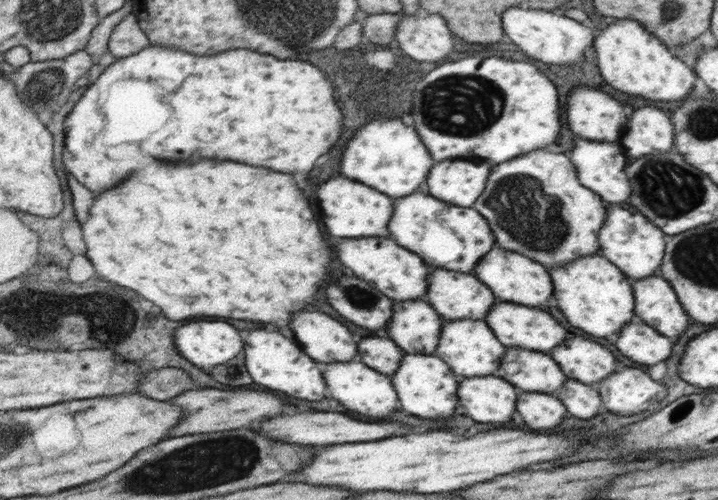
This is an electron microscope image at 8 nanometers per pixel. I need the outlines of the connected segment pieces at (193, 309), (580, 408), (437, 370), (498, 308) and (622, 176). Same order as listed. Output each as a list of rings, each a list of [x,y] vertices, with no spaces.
[[[202,160],[198,164],[164,164],[154,162],[144,166],[144,170],[136,172],[134,178],[96,200],[90,220],[82,225],[85,242],[88,246],[88,256],[98,266],[102,278],[108,278],[119,285],[138,290],[154,304],[162,306],[164,312],[172,320],[192,320],[192,318],[208,318],[208,316],[224,316],[236,320],[250,320],[250,322],[266,322],[266,324],[282,324],[286,326],[294,312],[304,310],[306,304],[314,302],[318,288],[324,284],[330,272],[332,248],[326,244],[320,226],[312,214],[308,198],[300,192],[294,178],[290,174],[278,174],[266,168],[254,168],[240,162],[216,162],[216,160]]]
[[[568,380],[553,395],[560,398],[576,418],[594,418],[602,408],[602,399],[596,386],[582,384],[579,380]]]
[[[406,352],[400,365],[397,372],[392,374],[391,378],[398,394],[400,394],[402,408],[408,414],[418,416],[418,418],[428,418],[428,420],[444,420],[444,418],[450,418],[454,414],[454,410],[458,406],[459,396],[456,396],[456,390],[459,390],[459,386],[456,376],[452,374],[452,368],[450,368],[445,360],[436,354],[408,354]]]
[[[498,300],[485,318],[485,322],[505,347],[519,346],[526,350],[548,353],[552,348],[561,346],[566,338],[566,330],[548,312],[512,302]]]
[[[578,140],[569,157],[577,169],[580,181],[590,190],[601,195],[606,203],[623,204],[630,201],[634,186],[631,185],[630,178],[626,174],[629,157],[624,147],[618,146],[616,142]]]

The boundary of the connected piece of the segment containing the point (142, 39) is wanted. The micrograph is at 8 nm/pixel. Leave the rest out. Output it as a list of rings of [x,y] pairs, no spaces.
[[[132,12],[114,31],[110,48],[118,59],[134,56],[151,45],[151,38],[141,23],[138,13]]]

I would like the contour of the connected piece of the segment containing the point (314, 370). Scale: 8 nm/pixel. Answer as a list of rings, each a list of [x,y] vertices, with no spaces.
[[[252,330],[246,342],[250,342],[245,348],[248,356],[247,364],[250,376],[256,384],[265,387],[266,390],[282,392],[282,395],[286,394],[300,400],[316,402],[324,398],[326,382],[322,382],[322,370],[318,368],[320,364],[316,364],[309,354],[300,350],[298,344],[294,344],[292,340],[284,338],[278,332],[264,332],[264,330]]]

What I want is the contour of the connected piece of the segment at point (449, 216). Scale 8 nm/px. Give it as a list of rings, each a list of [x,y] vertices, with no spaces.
[[[425,189],[394,199],[394,206],[390,237],[414,251],[430,267],[474,274],[479,261],[493,250],[496,235],[485,215],[472,207],[450,206],[428,195]]]

